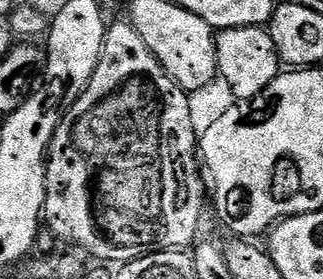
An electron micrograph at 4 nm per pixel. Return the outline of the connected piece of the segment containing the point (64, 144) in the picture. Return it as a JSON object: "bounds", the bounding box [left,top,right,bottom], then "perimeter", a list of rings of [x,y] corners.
{"bounds":[44,19,207,262],"perimeter":[[[128,19],[117,20],[114,24],[112,21],[105,29],[105,41],[99,58],[99,66],[95,66],[95,74],[91,74],[91,82],[87,82],[87,86],[79,94],[77,101],[65,109],[53,135],[53,141],[49,147],[49,159],[45,161],[44,223],[53,232],[55,240],[61,244],[74,244],[75,247],[98,256],[101,259],[98,261],[101,262],[109,262],[105,260],[128,262],[137,260],[141,256],[149,256],[152,252],[188,249],[198,239],[197,231],[201,228],[201,215],[205,212],[205,200],[207,204],[207,184],[203,179],[202,169],[199,167],[199,136],[191,126],[188,95],[185,89],[179,88],[163,70],[155,54],[151,54],[147,42],[139,38],[139,30],[135,30],[133,23]]]}

